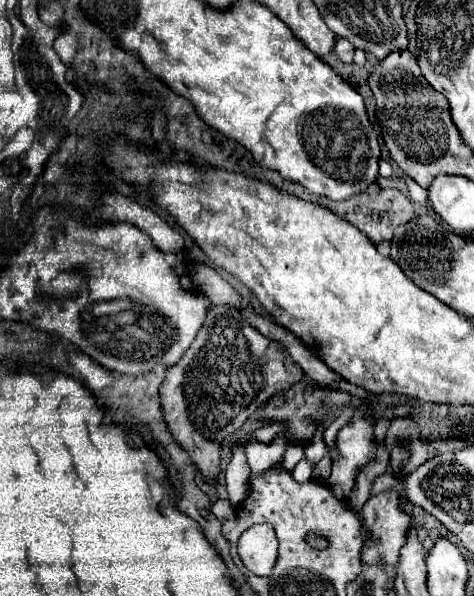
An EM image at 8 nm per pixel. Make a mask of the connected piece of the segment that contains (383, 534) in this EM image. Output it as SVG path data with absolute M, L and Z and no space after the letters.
M392 491L378 493L368 499L368 503L362 509L364 517L364 527L370 535L370 539L364 543L360 551L360 561L364 565L390 565L394 571L398 569L398 555L400 549L406 545L408 539L408 529L410 529L410 515L400 509L400 497Z

